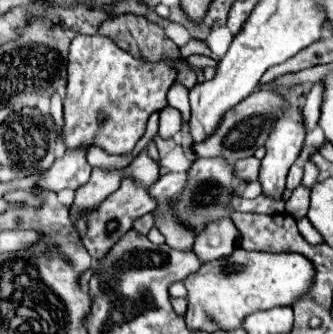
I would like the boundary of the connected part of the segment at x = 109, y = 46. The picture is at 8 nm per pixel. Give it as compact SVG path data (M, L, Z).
M76 35L70 43L70 53L68 53L68 91L64 99L64 127L60 135L62 143L66 145L66 149L96 145L110 155L132 153L136 141L146 131L146 121L150 113L166 107L166 93L174 81L176 81L176 67L172 59L146 61L130 55L110 37Z

